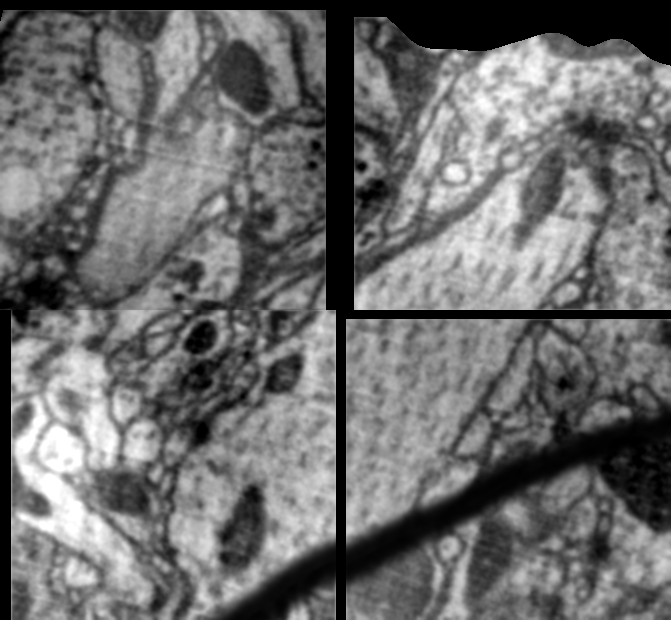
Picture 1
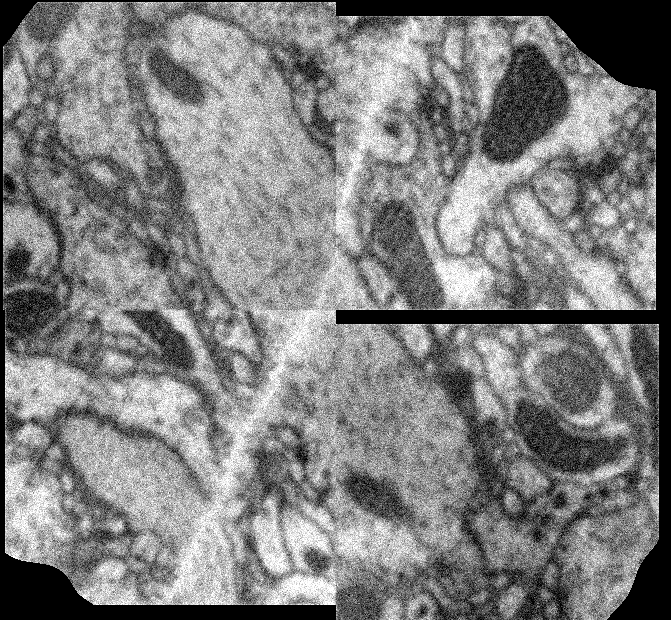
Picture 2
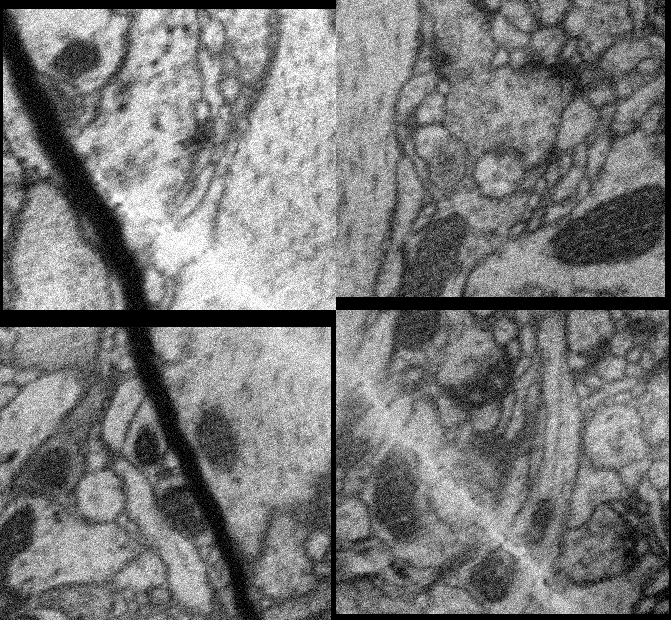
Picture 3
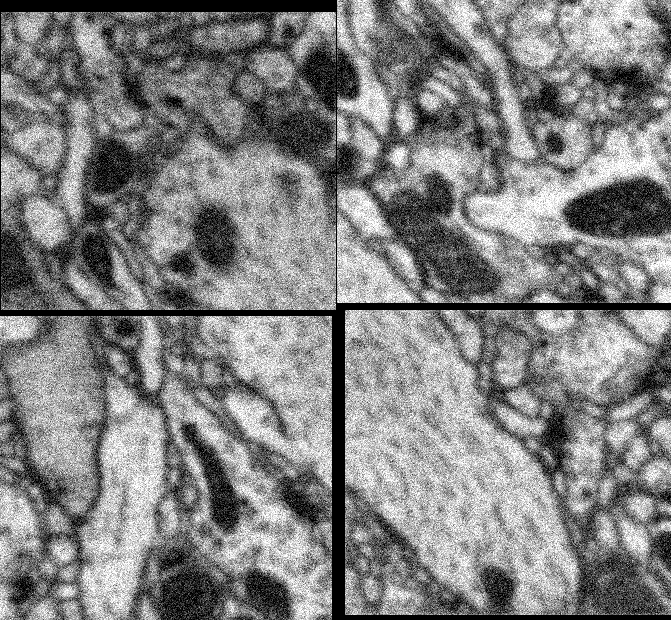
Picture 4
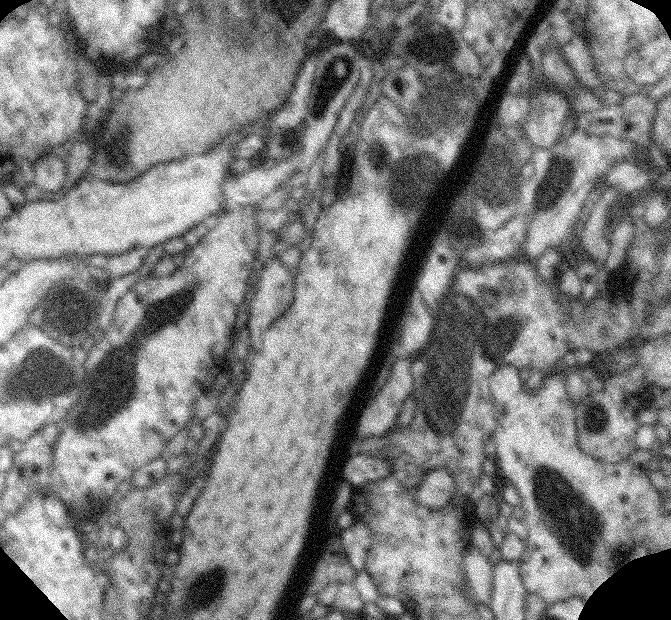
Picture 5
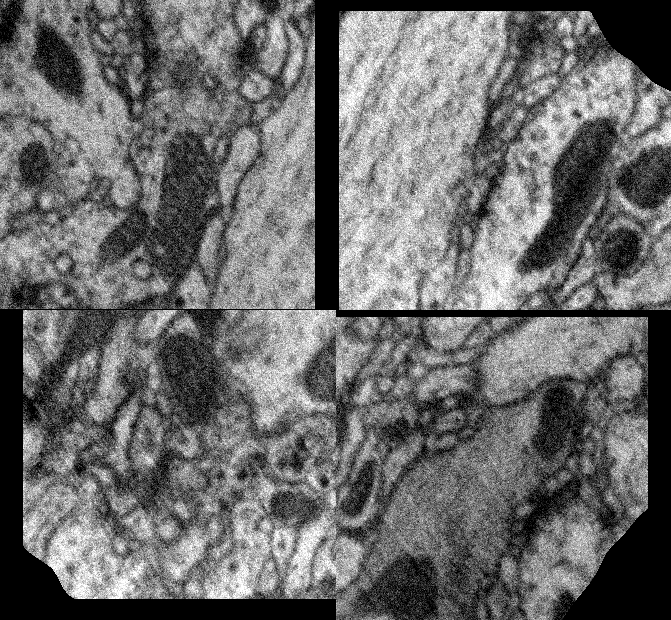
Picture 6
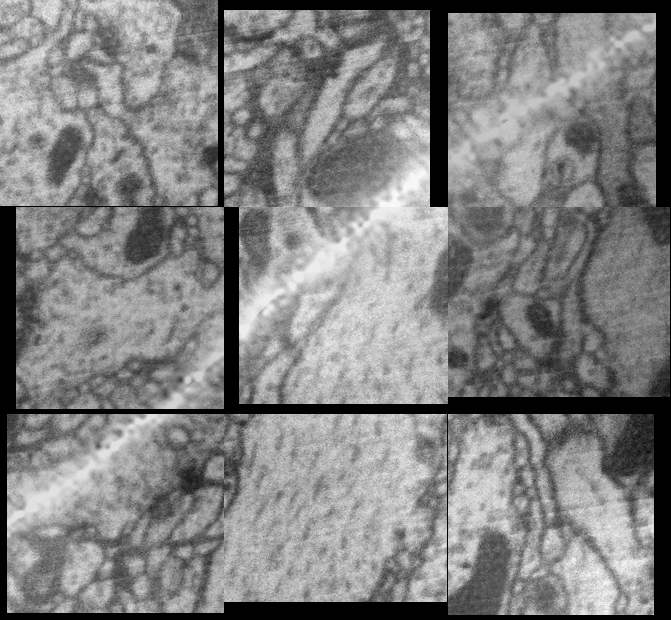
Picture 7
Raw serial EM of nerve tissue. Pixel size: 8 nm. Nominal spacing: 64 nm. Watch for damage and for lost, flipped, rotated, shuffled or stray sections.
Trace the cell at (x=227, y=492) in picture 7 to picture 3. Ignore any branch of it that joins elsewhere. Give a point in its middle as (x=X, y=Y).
(x=414, y=92)

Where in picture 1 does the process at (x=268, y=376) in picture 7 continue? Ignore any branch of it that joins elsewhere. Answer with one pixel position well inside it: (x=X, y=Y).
(x=504, y=397)

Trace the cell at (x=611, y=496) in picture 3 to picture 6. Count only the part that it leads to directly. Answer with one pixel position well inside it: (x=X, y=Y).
(x=189, y=17)

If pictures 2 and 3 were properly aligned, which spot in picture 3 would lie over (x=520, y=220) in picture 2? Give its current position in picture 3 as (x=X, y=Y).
(x=542, y=323)

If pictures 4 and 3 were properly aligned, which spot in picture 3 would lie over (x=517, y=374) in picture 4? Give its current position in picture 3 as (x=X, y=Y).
(x=438, y=133)

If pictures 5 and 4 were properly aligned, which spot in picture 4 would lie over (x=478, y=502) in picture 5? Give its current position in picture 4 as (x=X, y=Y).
(x=575, y=282)

